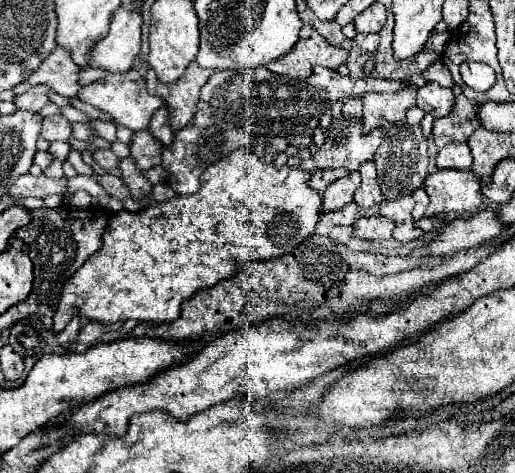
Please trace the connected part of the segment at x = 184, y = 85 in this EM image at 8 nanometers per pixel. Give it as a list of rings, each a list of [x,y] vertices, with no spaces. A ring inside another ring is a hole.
[[[192,61],[184,75],[174,85],[164,85],[156,79],[156,73],[150,69],[146,75],[148,91],[166,101],[170,109],[170,127],[174,131],[186,127],[196,113],[196,103],[200,97],[202,85],[212,75],[212,69],[198,69],[198,63]]]

